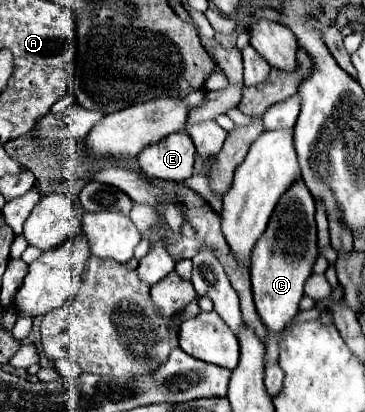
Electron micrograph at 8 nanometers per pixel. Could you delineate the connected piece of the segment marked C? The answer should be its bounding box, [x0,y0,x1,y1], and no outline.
[250,178,318,332]

